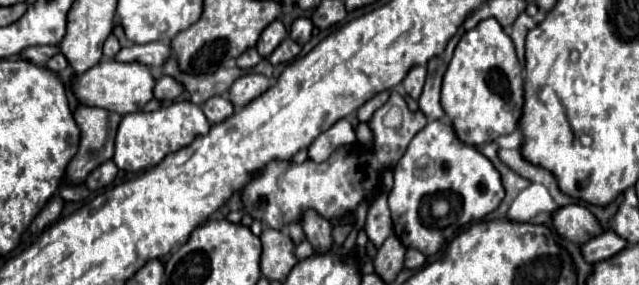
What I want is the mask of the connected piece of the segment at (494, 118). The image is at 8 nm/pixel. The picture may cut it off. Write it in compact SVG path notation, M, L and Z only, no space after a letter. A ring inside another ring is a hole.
M487 18L479 22L473 30L461 36L443 78L441 106L445 114L451 118L459 140L469 146L481 146L485 142L493 142L497 136L511 134L517 128L517 120L521 116L521 106L523 106L523 78L521 78L515 46L495 18Z

